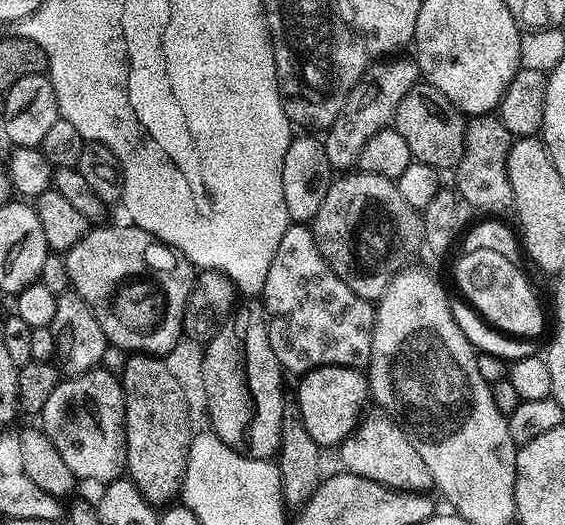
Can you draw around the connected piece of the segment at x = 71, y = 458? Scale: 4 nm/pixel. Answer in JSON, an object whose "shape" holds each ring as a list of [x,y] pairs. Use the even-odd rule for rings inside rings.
{"shape":[[[98,368],[85,374],[75,374],[58,381],[39,413],[40,429],[55,444],[63,464],[67,464],[74,479],[86,478],[89,482],[108,484],[122,477],[125,469],[125,393],[121,391],[121,379],[116,373]]]}

